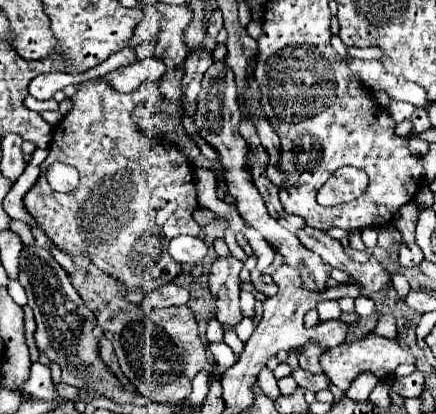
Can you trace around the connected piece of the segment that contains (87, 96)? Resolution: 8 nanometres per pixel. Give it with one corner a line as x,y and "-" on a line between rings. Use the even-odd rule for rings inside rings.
90,79
80,85
72,97
74,109
56,125
60,137
52,137
50,155
40,165
40,177
36,185
24,195
24,209
44,231
44,235
68,255
84,255
94,267
110,277
116,277
130,291
154,291
172,283
182,273
182,263
174,261
168,253
170,239
178,235
200,235
200,225
192,219
192,211
198,207
194,171
186,153
166,141
148,139
134,123
132,109
140,103
162,103
158,83
146,81
134,93
118,93
102,79
-
52,163
66,163
80,171
80,183
70,193
56,193
46,183
46,169

